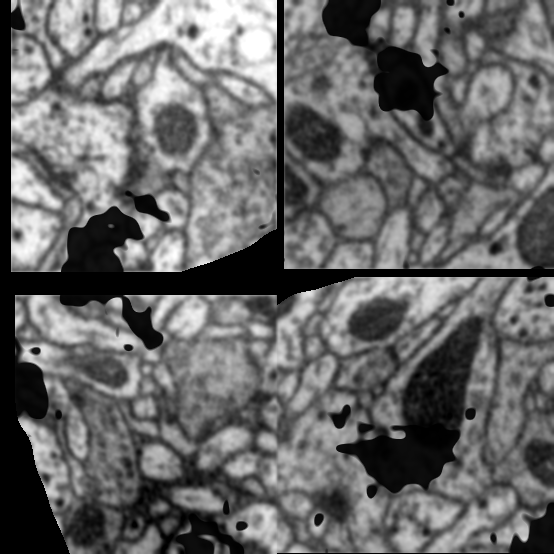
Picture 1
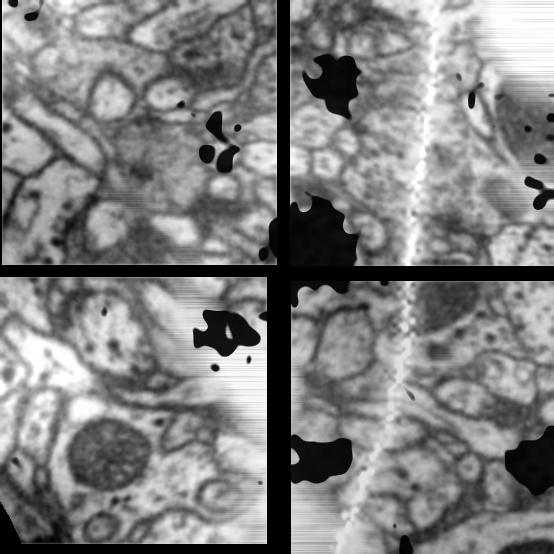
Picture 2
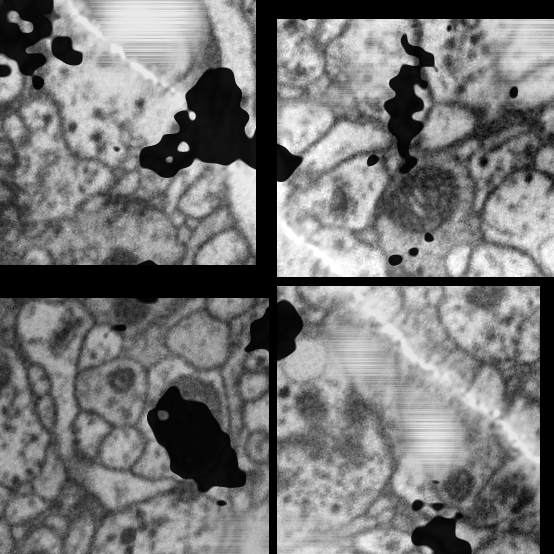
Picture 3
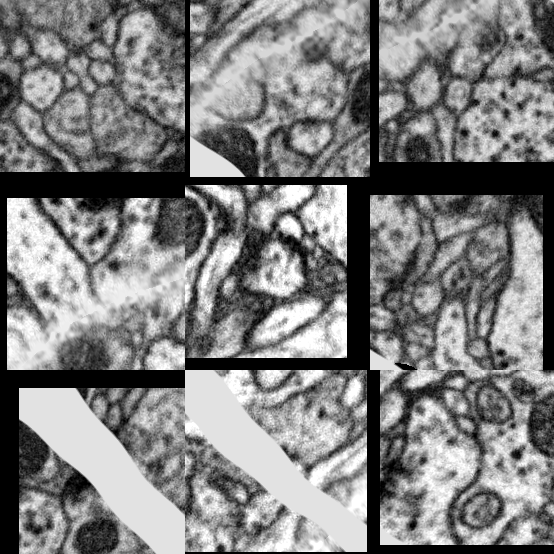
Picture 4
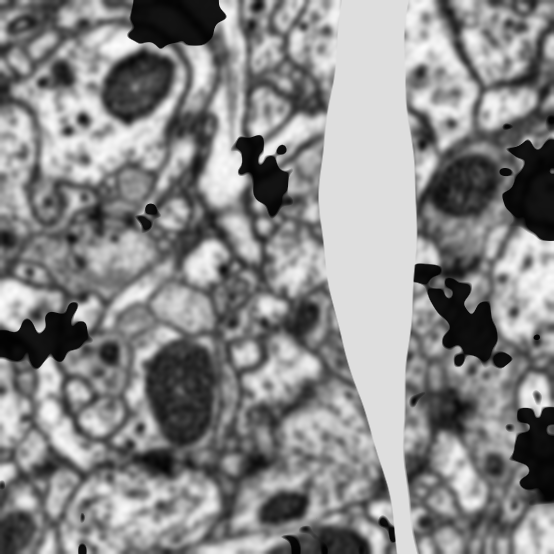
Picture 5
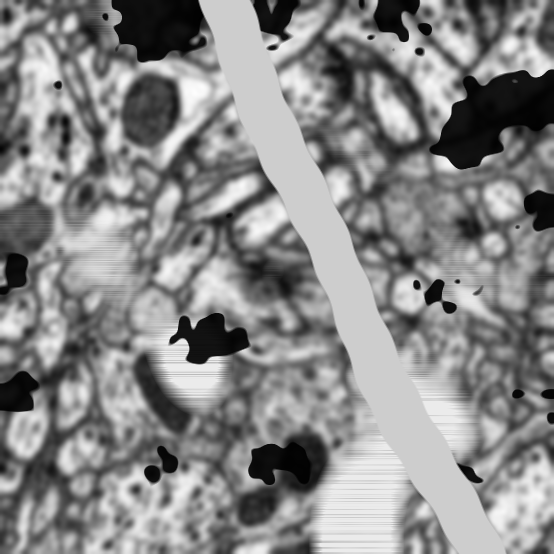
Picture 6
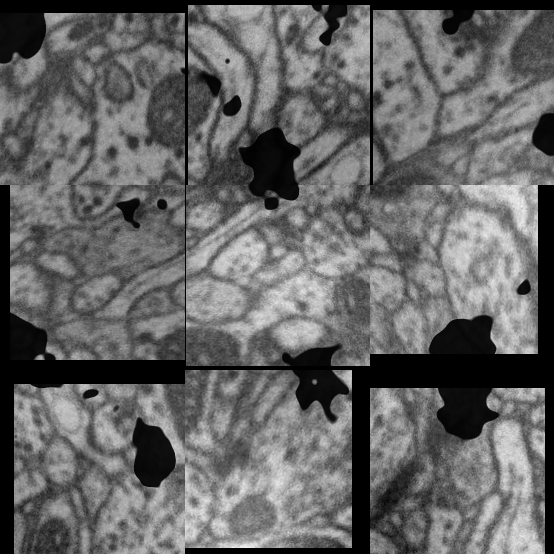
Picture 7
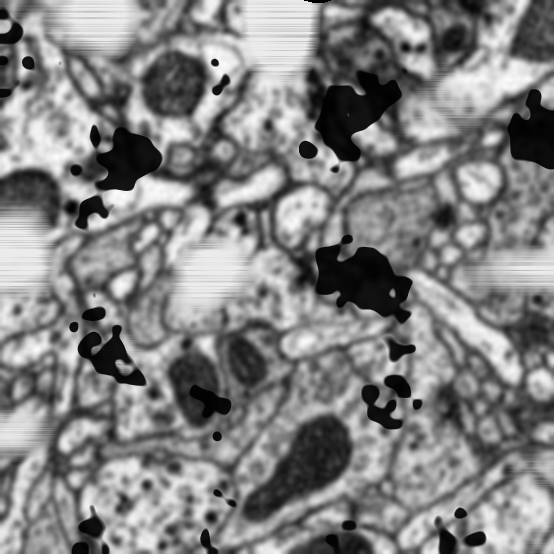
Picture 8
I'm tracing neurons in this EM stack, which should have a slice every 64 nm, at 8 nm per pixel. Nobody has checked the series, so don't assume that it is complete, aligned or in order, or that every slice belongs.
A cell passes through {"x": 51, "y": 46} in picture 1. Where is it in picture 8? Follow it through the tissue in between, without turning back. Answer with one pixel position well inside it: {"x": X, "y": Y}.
{"x": 173, "y": 389}

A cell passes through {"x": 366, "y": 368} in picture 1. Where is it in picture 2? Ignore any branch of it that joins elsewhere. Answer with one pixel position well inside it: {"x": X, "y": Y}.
{"x": 463, "y": 60}

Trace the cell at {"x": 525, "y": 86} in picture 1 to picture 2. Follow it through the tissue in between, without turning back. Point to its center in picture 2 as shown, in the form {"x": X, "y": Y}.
{"x": 424, "y": 478}

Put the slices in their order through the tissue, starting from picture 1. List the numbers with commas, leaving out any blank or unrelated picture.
1, 8, 6, 2, 4, 7, 5, 3

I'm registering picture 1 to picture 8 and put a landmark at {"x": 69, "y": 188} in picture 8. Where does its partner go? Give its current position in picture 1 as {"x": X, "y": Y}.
{"x": 515, "y": 262}

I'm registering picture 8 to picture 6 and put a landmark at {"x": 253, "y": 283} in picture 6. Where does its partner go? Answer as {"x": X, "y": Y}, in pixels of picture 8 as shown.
{"x": 295, "y": 278}

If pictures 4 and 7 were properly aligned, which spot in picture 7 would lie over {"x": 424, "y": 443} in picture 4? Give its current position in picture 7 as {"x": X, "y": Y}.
{"x": 50, "y": 117}

